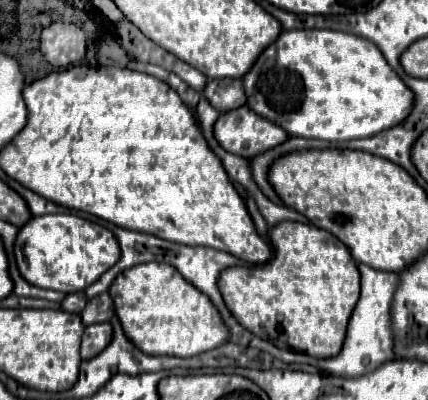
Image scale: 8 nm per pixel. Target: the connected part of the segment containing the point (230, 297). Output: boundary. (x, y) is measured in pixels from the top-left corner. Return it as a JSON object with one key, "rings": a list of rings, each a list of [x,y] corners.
{"rings":[[[283,221],[271,231],[271,241],[275,245],[275,259],[263,267],[229,267],[221,275],[219,289],[223,291],[223,299],[231,313],[243,327],[255,333],[261,339],[271,339],[277,347],[287,347],[291,351],[301,351],[311,357],[335,357],[343,349],[343,341],[347,335],[347,325],[351,313],[361,295],[361,273],[357,263],[351,257],[351,251],[335,239],[331,233],[297,221]]]}

